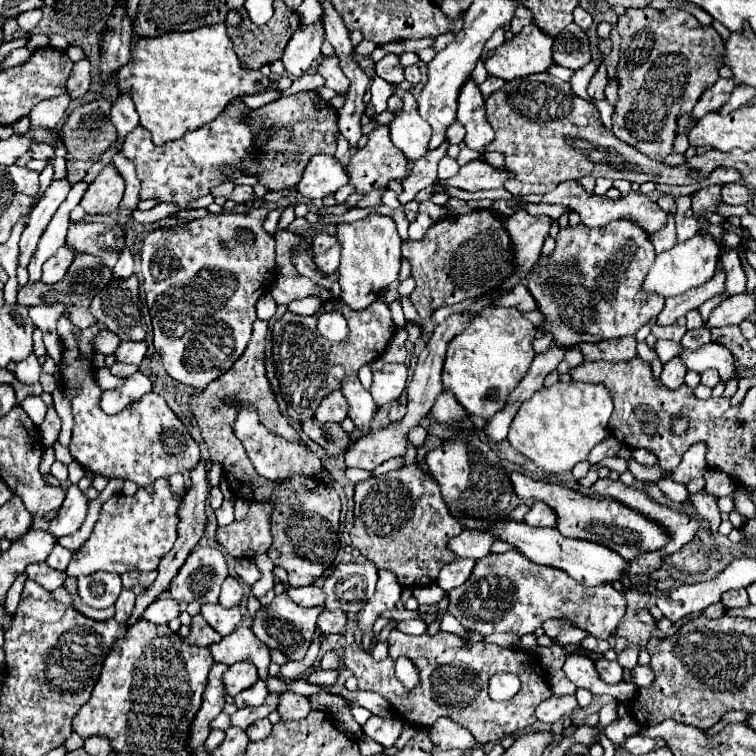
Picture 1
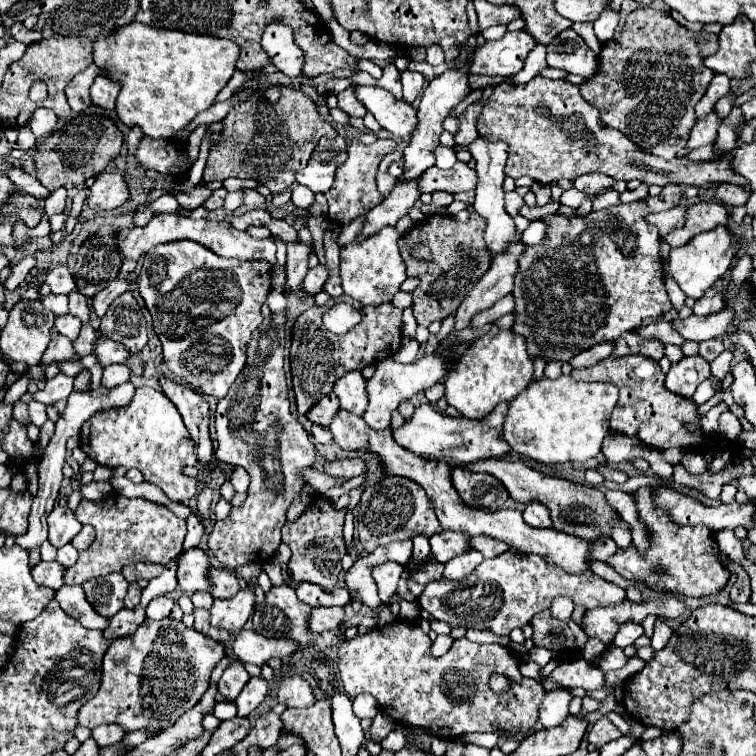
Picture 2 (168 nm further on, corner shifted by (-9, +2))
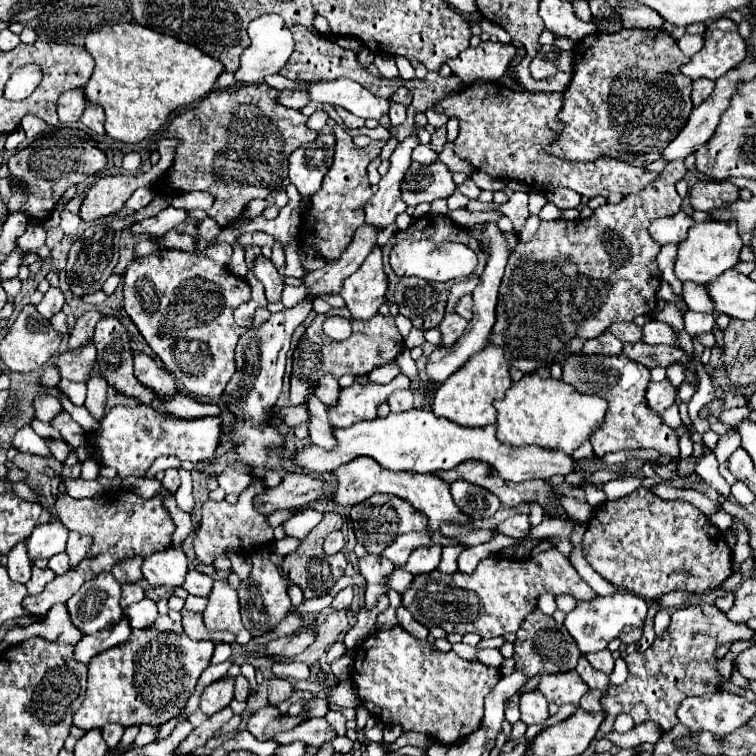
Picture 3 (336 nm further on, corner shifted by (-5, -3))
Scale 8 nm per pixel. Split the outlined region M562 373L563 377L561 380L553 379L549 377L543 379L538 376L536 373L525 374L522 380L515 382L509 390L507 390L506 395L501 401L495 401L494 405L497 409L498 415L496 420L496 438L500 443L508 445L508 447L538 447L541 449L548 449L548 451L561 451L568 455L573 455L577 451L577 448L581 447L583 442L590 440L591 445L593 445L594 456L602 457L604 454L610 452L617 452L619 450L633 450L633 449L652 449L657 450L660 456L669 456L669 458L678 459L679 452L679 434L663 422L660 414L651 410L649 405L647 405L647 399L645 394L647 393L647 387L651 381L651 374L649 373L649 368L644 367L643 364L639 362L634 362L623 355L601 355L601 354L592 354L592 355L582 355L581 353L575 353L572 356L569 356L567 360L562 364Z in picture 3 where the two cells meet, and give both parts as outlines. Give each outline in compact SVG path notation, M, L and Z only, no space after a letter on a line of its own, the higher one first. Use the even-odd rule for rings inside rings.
M581 353L569 356L562 367L563 382L572 384L582 393L591 393L607 400L608 415L605 416L603 425L590 437L595 458L619 450L652 449L657 450L660 456L678 459L679 434L647 405L645 394L652 382L649 368L623 355Z
M536 373L525 374L522 378L507 390L501 401L494 402L498 412L496 438L500 443L508 447L538 447L573 455L603 425L608 415L605 398L582 393L562 379L543 379Z

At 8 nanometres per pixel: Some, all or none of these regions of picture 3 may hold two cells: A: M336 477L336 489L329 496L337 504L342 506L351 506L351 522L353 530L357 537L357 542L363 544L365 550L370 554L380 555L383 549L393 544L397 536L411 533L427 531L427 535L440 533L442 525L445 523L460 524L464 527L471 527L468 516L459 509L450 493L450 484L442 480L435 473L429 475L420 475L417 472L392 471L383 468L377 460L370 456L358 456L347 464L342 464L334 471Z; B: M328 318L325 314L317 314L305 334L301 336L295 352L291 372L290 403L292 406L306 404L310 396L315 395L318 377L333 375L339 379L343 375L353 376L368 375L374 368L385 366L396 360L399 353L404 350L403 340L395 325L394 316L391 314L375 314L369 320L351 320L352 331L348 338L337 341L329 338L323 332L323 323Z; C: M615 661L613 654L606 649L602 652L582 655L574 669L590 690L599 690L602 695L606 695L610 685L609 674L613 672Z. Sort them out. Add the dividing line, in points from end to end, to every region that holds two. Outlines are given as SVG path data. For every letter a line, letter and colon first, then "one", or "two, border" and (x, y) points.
A: two, border (352, 506), (377, 492), (397, 495), (406, 499), (427, 518), (426, 530)
B: one
C: two, border (586, 655), (588, 663), (594, 669), (603, 671), (608, 675)

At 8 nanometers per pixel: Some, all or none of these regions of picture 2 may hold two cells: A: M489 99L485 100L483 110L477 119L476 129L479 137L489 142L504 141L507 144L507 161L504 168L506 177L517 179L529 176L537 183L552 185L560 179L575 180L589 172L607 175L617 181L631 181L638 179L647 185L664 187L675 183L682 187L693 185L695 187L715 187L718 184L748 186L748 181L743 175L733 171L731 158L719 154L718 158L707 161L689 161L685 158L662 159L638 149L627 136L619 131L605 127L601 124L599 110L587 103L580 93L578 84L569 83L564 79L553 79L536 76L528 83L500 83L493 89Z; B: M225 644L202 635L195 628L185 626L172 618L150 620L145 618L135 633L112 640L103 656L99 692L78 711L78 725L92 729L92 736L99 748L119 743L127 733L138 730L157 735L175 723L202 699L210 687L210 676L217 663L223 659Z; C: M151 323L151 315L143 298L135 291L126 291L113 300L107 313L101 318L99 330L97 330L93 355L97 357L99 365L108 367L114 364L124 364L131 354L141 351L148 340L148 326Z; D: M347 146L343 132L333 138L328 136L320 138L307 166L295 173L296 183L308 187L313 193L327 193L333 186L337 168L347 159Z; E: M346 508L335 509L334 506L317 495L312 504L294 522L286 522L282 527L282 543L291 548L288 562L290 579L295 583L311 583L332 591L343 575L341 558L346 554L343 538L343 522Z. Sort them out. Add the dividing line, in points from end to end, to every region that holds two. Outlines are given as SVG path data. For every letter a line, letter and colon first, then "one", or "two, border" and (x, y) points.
A: one
B: two, border (92, 730), (99, 724), (115, 723), (126, 733)
C: two, border (97, 333), (99, 332), (107, 338), (119, 342), (130, 354)
D: one
E: one

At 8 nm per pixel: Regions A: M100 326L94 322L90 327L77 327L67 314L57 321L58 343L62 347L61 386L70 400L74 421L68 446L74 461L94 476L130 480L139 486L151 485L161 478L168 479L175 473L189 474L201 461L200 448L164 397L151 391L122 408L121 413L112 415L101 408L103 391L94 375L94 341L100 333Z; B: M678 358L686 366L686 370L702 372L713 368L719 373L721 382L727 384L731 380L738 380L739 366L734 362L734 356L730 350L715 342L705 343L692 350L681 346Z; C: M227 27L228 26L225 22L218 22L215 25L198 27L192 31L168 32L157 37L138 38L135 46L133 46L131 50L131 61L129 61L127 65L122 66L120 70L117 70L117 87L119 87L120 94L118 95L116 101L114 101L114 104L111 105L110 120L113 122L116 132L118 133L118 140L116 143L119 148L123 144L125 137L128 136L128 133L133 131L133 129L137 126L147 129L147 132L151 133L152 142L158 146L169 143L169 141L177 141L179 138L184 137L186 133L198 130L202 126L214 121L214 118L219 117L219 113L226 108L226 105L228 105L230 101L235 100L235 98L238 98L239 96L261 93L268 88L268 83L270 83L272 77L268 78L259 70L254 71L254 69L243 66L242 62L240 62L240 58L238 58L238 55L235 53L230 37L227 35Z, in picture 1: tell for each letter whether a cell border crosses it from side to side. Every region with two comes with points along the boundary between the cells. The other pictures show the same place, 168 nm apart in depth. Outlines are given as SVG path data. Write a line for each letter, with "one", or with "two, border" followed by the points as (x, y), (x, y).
A: one
B: one
C: two, border (120, 92), (126, 91), (131, 96), (138, 115), (139, 125)

